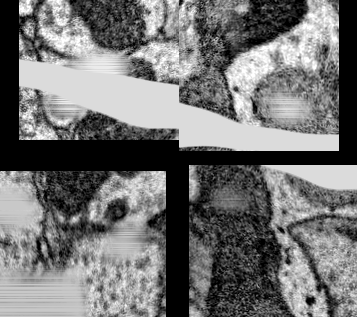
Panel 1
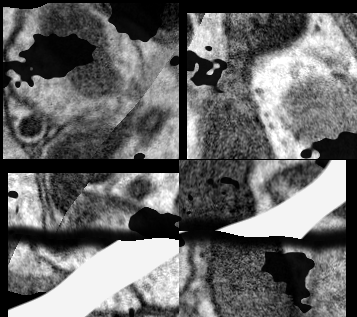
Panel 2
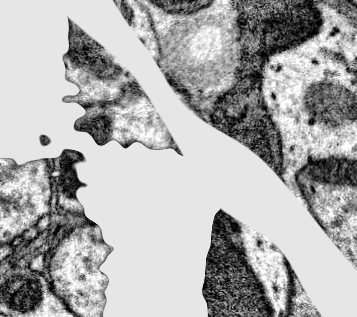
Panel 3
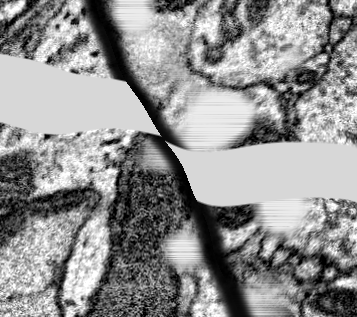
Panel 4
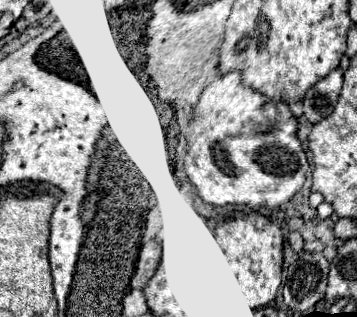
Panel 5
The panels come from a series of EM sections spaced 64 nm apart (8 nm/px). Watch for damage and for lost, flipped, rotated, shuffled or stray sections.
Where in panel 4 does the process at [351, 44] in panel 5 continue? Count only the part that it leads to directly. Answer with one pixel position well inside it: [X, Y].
[340, 24]

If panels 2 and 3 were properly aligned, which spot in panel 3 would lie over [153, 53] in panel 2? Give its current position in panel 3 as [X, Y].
[170, 27]

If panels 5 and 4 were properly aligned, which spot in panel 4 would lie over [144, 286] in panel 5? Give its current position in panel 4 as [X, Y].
[194, 308]

